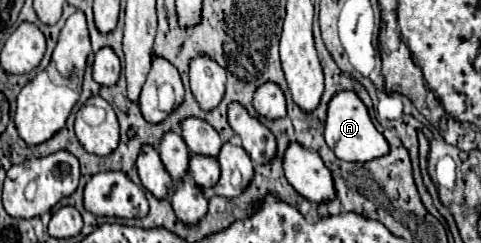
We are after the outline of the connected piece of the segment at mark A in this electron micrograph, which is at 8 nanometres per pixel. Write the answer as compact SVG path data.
M338 91L326 105L326 121L324 121L324 137L326 145L336 153L338 159L344 161L372 161L388 153L386 139L370 121L366 105L354 91Z

